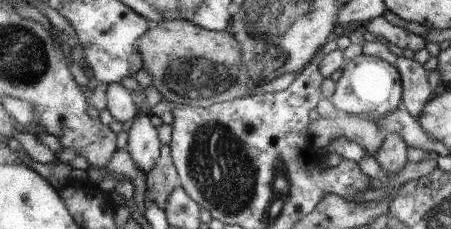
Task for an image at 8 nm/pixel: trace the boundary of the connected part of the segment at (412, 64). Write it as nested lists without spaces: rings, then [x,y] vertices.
[[[405,57],[398,58],[395,66],[404,85],[404,110],[410,113],[412,118],[420,118],[426,103],[434,97],[434,92],[428,82],[430,66],[422,66],[414,59]]]

